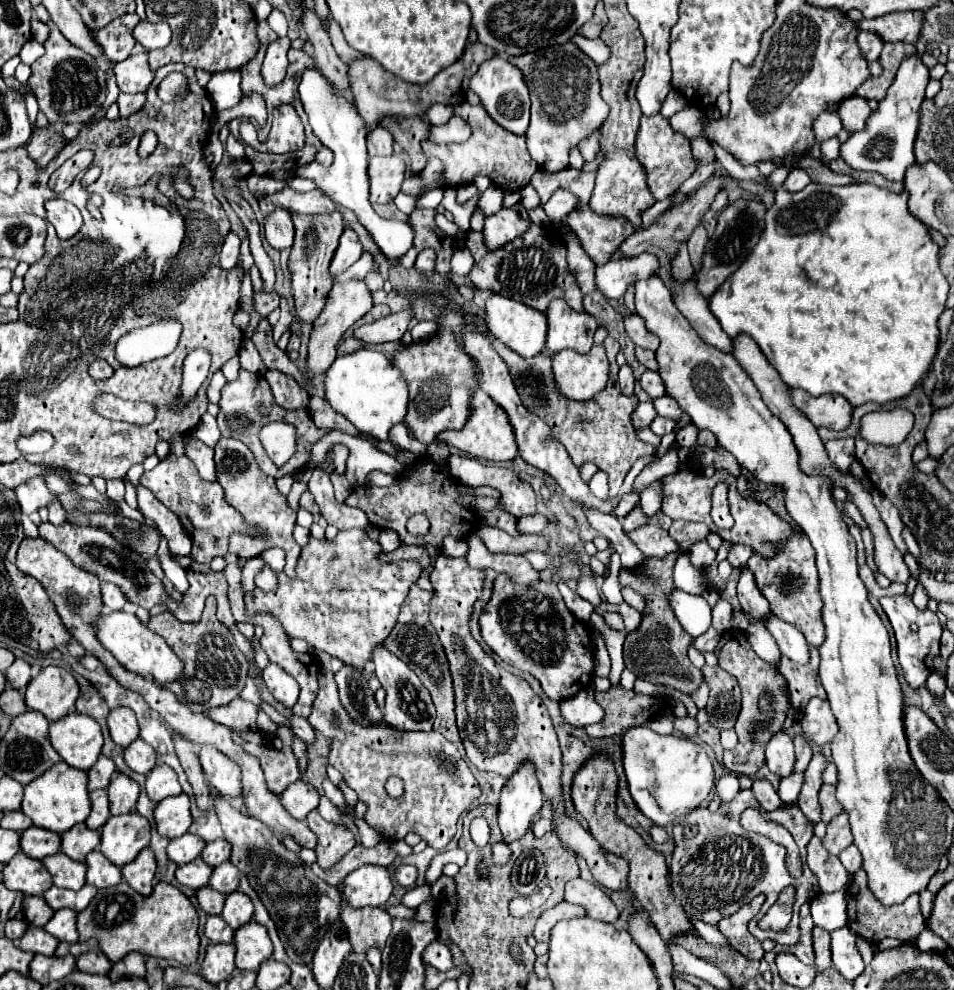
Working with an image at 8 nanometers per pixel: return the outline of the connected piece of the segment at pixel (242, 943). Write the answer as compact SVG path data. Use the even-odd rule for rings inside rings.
M249 921L235 931L233 945L237 951L235 965L243 971L259 971L259 965L273 953L267 929L255 921Z

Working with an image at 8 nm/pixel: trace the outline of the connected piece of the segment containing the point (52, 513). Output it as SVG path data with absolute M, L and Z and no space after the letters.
M57 497L53 499L52 503L47 507L49 521L55 525L61 525L65 522L66 512L58 501Z

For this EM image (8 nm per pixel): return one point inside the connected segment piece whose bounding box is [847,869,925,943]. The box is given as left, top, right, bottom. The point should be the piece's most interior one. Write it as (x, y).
(868, 918)

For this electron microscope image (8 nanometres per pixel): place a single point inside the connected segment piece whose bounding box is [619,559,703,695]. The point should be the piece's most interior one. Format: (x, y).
(657, 652)

